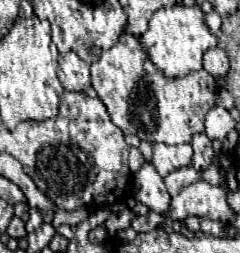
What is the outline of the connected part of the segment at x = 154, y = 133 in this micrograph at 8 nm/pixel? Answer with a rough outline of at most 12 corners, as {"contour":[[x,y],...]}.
{"contour":[[123,33],[91,63],[125,135],[165,145],[203,133],[205,69],[165,77]]}

